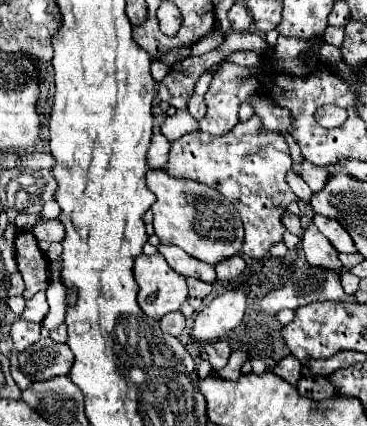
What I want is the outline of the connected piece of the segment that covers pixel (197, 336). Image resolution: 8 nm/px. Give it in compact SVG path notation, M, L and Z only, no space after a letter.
M226 291L224 295L212 299L196 317L192 337L198 343L216 341L224 333L238 327L246 313L246 293Z

